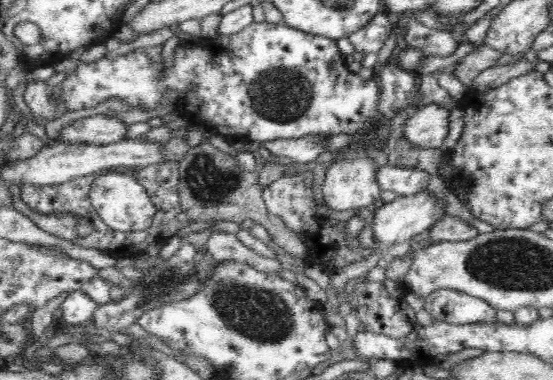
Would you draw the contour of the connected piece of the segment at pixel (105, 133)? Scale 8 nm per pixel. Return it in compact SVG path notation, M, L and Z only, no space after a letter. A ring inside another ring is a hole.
M94 115L76 119L66 125L56 141L64 143L87 143L88 145L108 145L124 140L128 125L116 118Z

